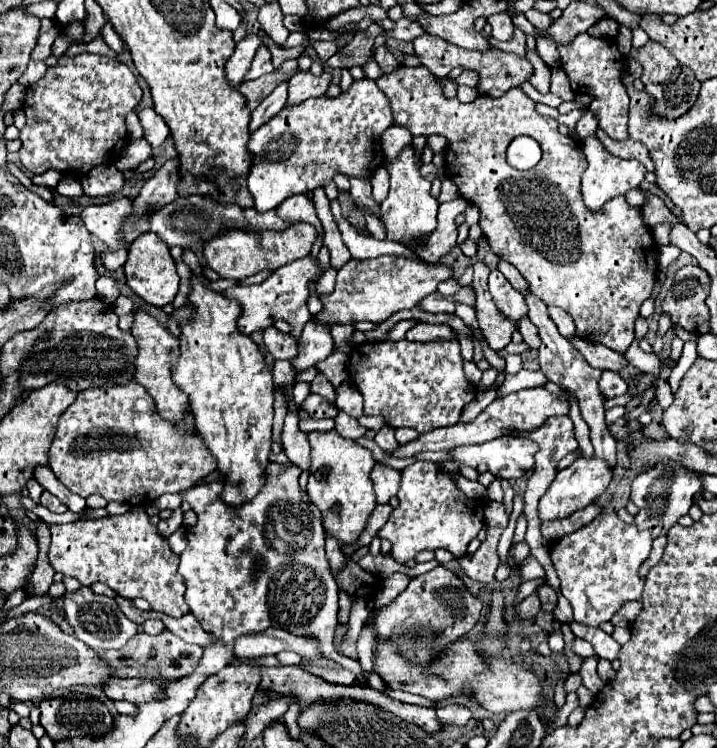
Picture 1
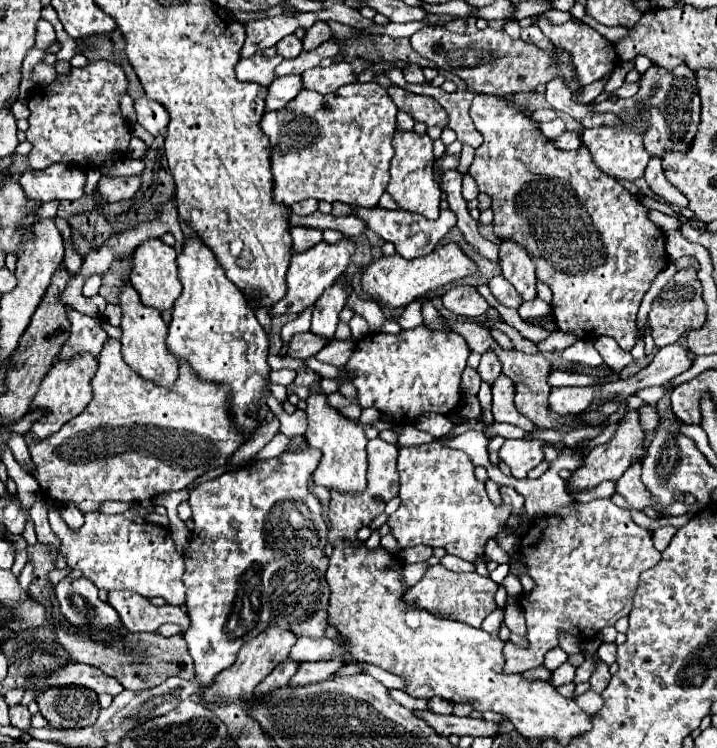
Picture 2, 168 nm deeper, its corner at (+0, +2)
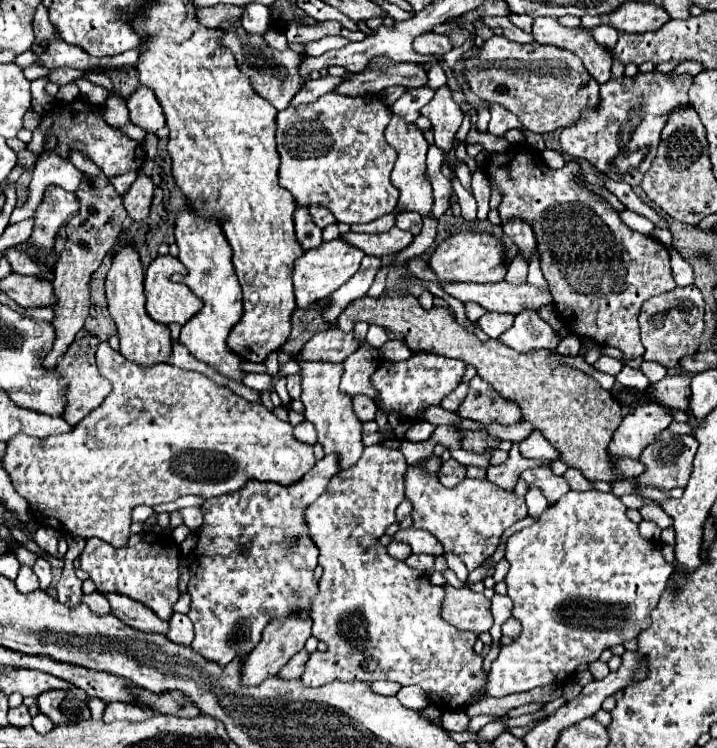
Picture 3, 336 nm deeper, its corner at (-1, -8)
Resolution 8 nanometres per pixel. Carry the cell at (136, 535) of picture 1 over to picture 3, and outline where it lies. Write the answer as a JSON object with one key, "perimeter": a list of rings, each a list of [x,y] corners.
{"perimeter":[[[160,530],[134,534],[122,548],[108,546],[106,542],[100,542],[100,538],[90,538],[80,554],[80,568],[90,574],[98,592],[124,594],[136,602],[142,602],[164,622],[170,622],[174,614],[172,606],[180,596],[178,562],[180,546],[174,542],[174,538],[168,538],[168,534]]]}

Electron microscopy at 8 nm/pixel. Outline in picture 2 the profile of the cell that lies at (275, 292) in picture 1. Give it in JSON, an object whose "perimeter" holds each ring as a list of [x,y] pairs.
{"perimeter":[[[341,238],[341,242],[337,244],[319,242],[315,248],[303,254],[293,254],[289,270],[287,270],[287,294],[269,308],[269,318],[283,316],[283,314],[299,314],[305,308],[313,306],[319,300],[319,296],[323,294],[323,290],[333,286],[335,278],[345,270],[353,250],[355,250],[355,244],[349,242],[347,238]]]}

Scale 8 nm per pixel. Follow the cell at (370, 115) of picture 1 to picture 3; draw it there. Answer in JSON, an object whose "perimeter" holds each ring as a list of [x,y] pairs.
{"perimeter":[[[338,92],[324,94],[312,104],[306,106],[288,106],[278,112],[276,124],[276,142],[280,154],[280,184],[296,198],[300,206],[320,204],[332,210],[336,222],[344,224],[362,224],[372,222],[384,214],[390,214],[400,198],[398,188],[390,182],[390,172],[396,160],[396,150],[384,140],[384,128],[390,116],[390,108],[382,104],[380,96],[342,96]]]}

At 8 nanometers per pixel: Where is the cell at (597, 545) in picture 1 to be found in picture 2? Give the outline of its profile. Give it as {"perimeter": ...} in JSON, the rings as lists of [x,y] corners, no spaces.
{"perimeter":[[[609,498],[593,500],[589,504],[573,502],[553,516],[537,518],[533,528],[521,538],[519,552],[525,556],[529,576],[537,586],[529,592],[529,596],[527,592],[519,596],[519,604],[527,618],[529,648],[517,648],[513,642],[505,642],[505,672],[525,672],[541,666],[545,652],[558,646],[558,634],[562,631],[577,636],[579,640],[595,638],[601,628],[613,626],[621,616],[627,616],[633,606],[633,596],[641,572],[661,560],[661,552],[653,548],[651,532],[637,526],[631,520],[629,510],[615,506]]]}

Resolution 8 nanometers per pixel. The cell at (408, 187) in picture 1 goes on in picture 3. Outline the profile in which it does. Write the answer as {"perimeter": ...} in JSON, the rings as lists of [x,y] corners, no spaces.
{"perimeter":[[[392,114],[392,120],[386,126],[386,140],[398,152],[398,160],[392,170],[392,184],[400,190],[398,206],[404,210],[414,210],[414,212],[426,216],[432,210],[432,186],[426,176],[428,142],[426,142],[422,130],[416,124],[410,124],[410,122],[402,120],[400,116]]]}

